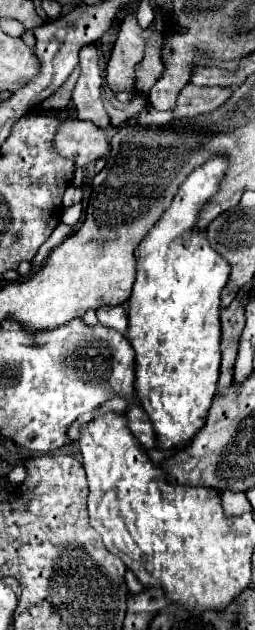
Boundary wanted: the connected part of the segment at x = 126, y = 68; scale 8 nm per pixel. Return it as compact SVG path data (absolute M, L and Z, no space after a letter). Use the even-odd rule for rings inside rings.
M128 18L120 26L120 34L106 68L106 80L112 92L128 92L134 88L134 70L144 56L142 28L134 18Z

